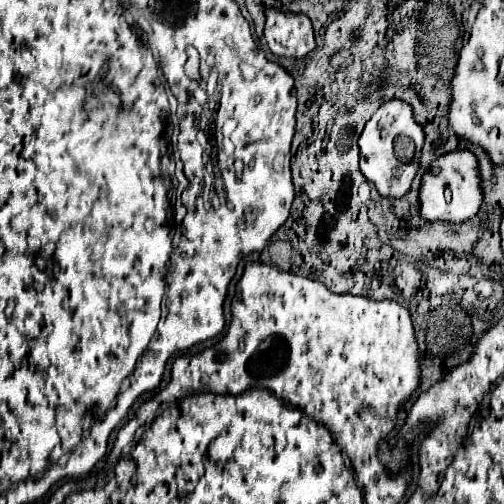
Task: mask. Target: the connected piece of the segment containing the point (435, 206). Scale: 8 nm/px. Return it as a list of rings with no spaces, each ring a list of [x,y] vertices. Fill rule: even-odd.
[[[461,149],[461,151],[451,151],[441,155],[439,159],[433,161],[431,169],[423,175],[421,181],[421,215],[429,221],[451,221],[451,223],[463,223],[471,217],[477,215],[479,207],[483,205],[483,185],[481,185],[481,175],[479,175],[479,165],[477,159],[471,151]],[[445,191],[451,191],[451,199],[445,197]]]

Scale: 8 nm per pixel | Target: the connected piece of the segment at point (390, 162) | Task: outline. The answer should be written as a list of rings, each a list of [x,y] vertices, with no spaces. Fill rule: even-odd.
[[[399,99],[385,101],[377,109],[377,113],[367,121],[367,125],[359,137],[359,149],[361,149],[359,165],[361,165],[361,173],[365,175],[365,179],[369,183],[373,183],[377,187],[379,195],[389,197],[389,199],[403,199],[411,191],[413,179],[419,169],[423,139],[425,139],[425,133],[423,133],[423,127],[415,121],[413,109],[405,101],[399,101]],[[399,135],[407,135],[415,143],[415,159],[411,163],[401,163],[393,153],[393,141]]]

